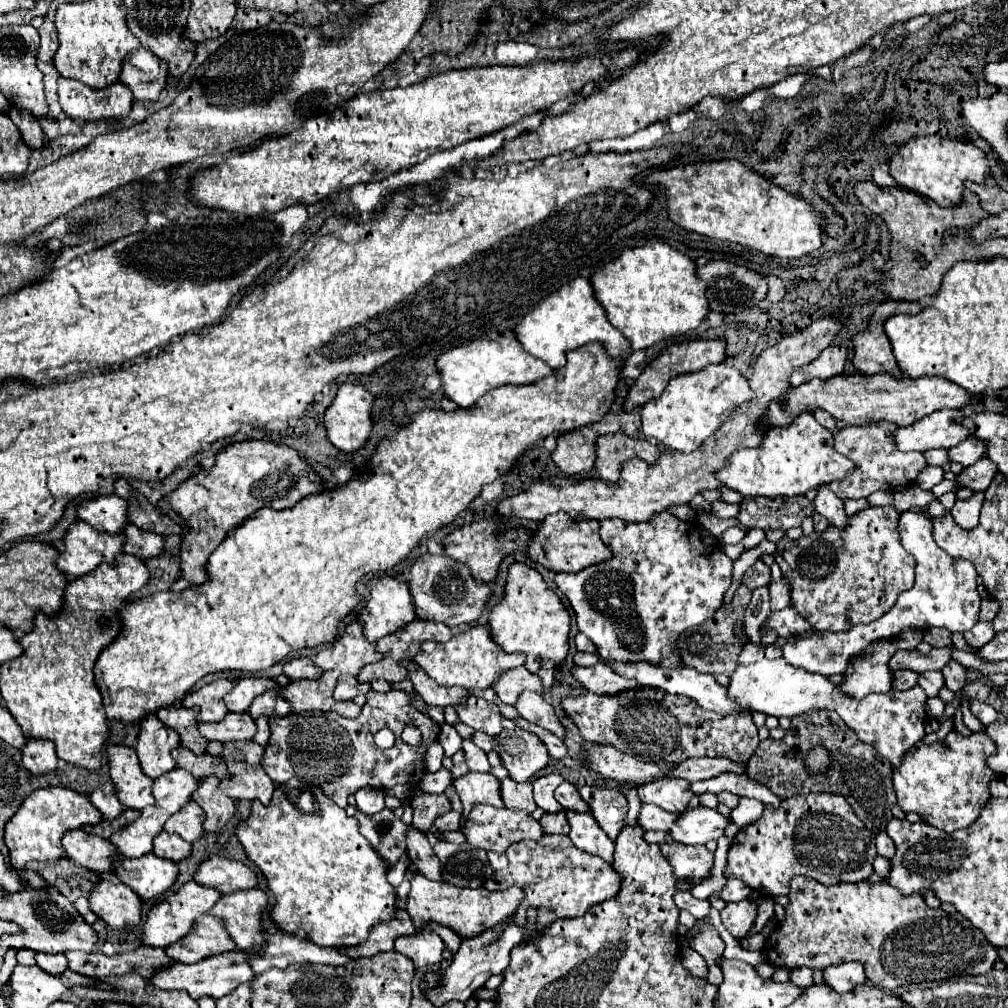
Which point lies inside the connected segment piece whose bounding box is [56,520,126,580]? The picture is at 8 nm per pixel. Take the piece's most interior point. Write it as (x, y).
(86, 549)

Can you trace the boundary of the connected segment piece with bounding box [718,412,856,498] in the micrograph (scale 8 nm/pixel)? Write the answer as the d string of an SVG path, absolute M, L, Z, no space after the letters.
M802 412L788 426L776 426L768 438L756 448L738 450L726 468L718 472L718 480L742 492L744 496L796 496L806 494L810 488L842 480L856 464L834 450L834 434L820 426L810 412Z

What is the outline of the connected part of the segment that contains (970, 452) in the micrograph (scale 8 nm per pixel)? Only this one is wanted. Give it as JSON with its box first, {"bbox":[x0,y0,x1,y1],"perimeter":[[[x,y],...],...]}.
{"bbox":[950,436,988,466],"perimeter":[[[972,436],[972,438],[968,438],[968,442],[962,442],[960,446],[954,446],[950,450],[950,460],[958,462],[962,466],[972,466],[980,458],[986,456],[984,454],[986,450],[988,450],[988,444],[984,440],[980,440],[980,438],[976,438],[976,436]]]}

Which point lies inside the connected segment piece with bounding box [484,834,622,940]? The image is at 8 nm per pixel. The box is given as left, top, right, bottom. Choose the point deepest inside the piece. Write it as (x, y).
(561, 881)

